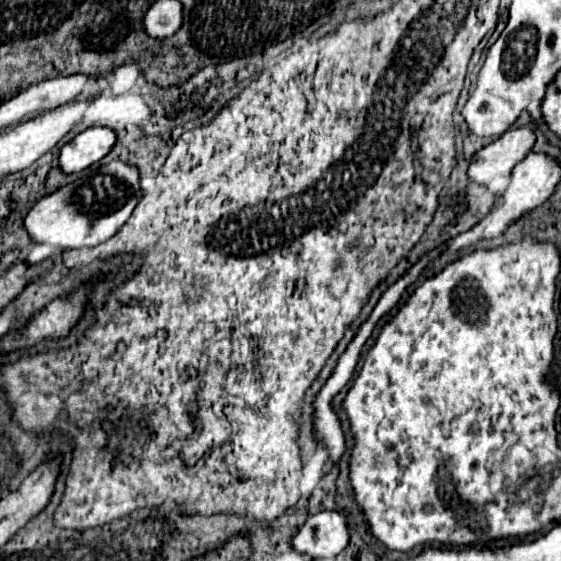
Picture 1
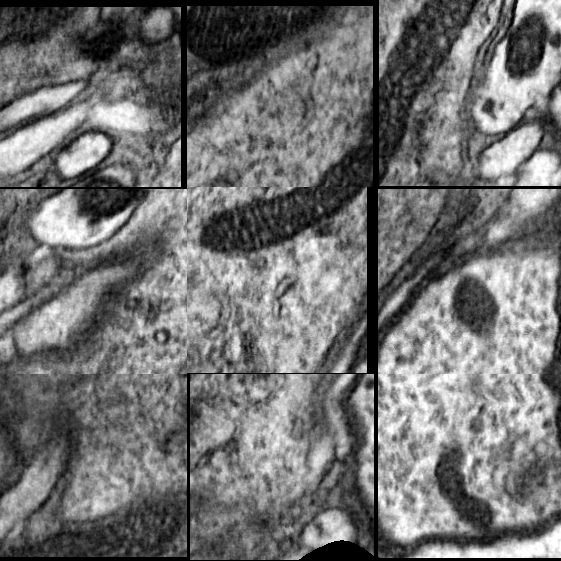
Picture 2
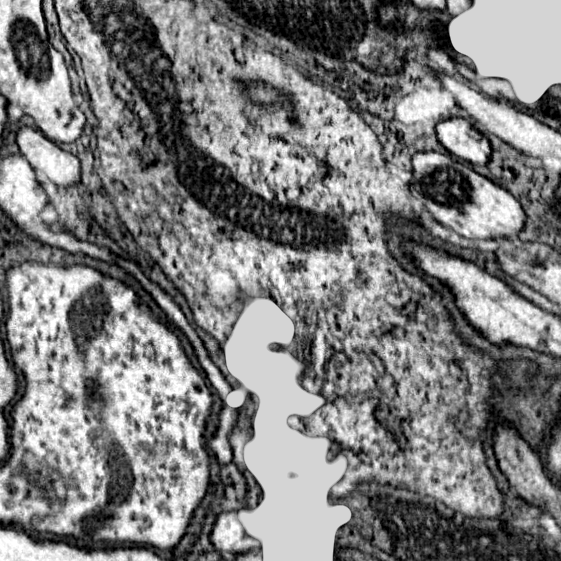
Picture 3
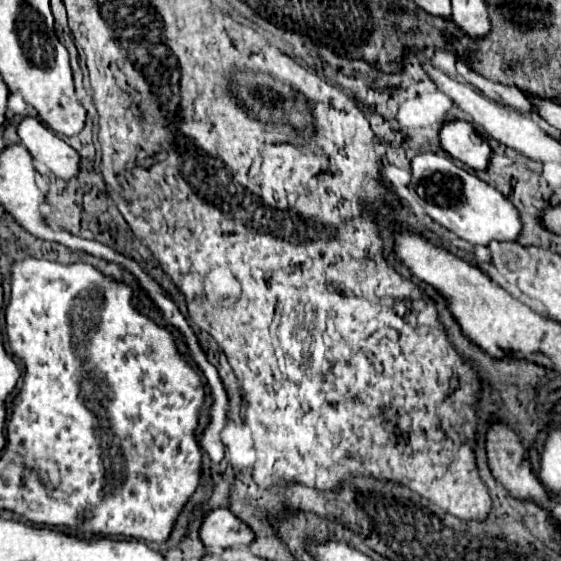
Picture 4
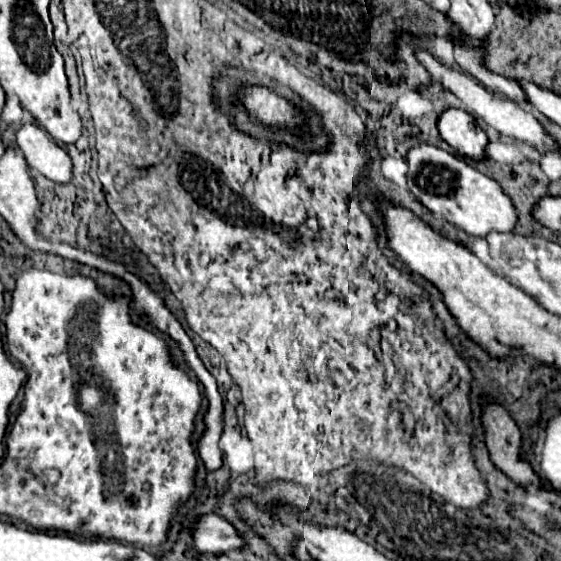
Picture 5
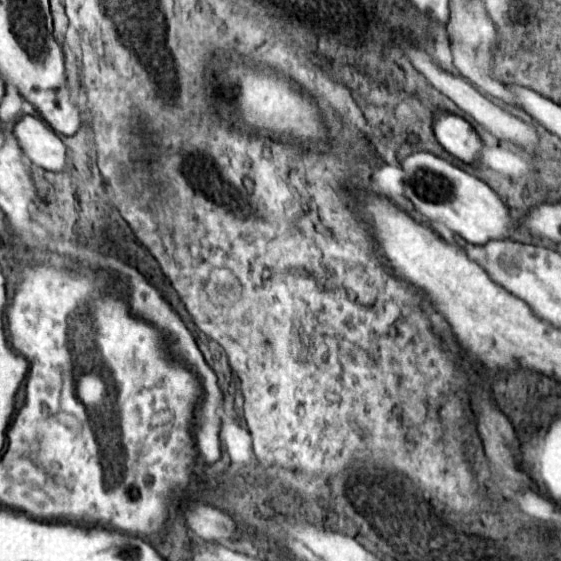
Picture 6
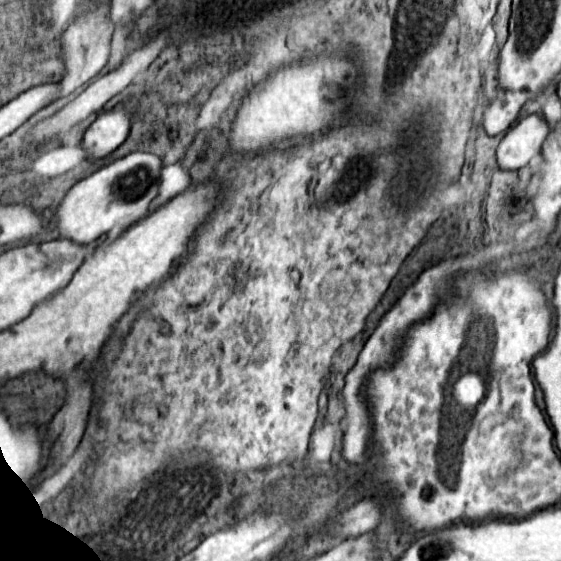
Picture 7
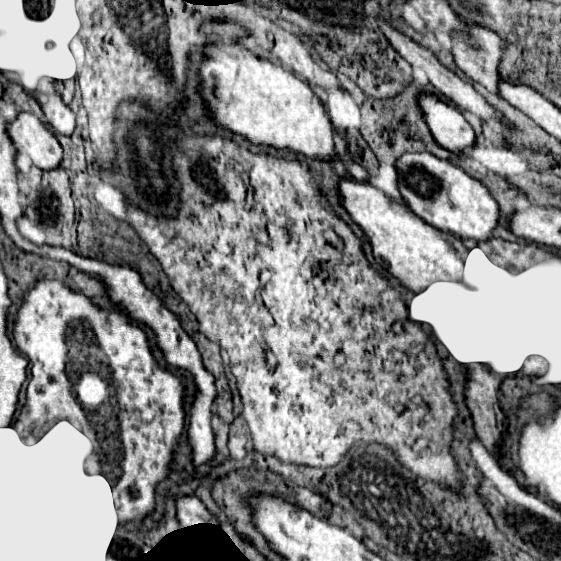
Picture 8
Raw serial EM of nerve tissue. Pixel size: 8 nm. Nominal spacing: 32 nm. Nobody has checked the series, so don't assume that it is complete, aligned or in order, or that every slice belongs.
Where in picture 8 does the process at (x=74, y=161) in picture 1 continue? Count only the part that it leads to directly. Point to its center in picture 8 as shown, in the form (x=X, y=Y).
(x=446, y=124)

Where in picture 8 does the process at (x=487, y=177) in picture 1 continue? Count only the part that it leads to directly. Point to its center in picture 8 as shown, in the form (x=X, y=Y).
(x=32, y=138)

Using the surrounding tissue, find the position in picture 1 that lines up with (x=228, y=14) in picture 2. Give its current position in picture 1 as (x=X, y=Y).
(x=229, y=9)

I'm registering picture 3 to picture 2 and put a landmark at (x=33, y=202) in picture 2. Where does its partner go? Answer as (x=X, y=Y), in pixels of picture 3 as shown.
(x=524, y=193)

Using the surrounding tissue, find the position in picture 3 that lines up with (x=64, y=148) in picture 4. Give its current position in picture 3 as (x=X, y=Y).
(x=60, y=154)

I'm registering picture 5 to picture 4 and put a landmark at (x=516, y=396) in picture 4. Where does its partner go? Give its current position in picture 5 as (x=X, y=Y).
(x=517, y=388)

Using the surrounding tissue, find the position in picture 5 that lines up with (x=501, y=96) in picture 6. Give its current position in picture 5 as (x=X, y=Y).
(x=502, y=88)

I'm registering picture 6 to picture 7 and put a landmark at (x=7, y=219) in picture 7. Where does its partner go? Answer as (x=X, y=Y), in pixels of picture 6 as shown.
(x=553, y=219)

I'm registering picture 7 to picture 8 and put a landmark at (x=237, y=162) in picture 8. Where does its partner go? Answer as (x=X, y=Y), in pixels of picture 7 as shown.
(x=323, y=162)

